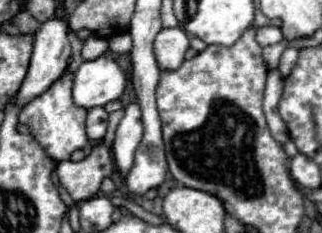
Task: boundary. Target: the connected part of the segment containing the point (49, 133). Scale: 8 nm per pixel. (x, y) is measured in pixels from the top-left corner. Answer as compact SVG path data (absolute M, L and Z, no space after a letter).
M64 74L60 80L56 80L48 92L32 100L28 106L22 108L18 114L18 122L28 126L34 138L44 146L50 158L54 160L68 160L70 154L78 148L86 146L86 110L74 106L72 102L72 74Z

